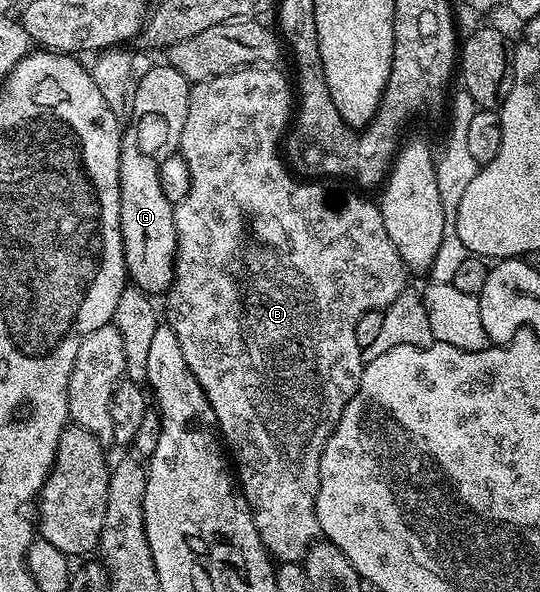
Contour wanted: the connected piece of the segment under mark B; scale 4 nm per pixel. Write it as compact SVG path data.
M276 67L234 69L230 73L211 77L208 81L201 81L189 88L186 123L182 127L178 153L189 165L190 187L186 197L174 205L176 264L172 287L166 294L166 324L174 331L174 335L178 335L178 347L182 347L182 355L186 355L190 371L194 371L194 379L198 379L206 399L210 399L218 432L223 444L230 450L240 490L244 492L244 497L252 509L252 518L258 527L258 535L268 550L268 556L280 563L303 562L308 548L321 536L316 514L316 496L320 482L322 451L334 427L342 419L342 411L346 403L350 403L365 367L364 361L361 360L361 347L355 338L355 324L368 311L387 309L406 289L409 284L408 277L410 278L409 270L404 268L404 260L398 255L394 243L390 243L390 235L386 235L386 223L382 223L380 207L375 200L367 201L356 193L348 193L345 197L331 197L320 186L323 184L305 183L297 179L290 172L289 166L281 158L281 162L276 158L276 148L279 145L281 148L282 138L289 128L293 113L294 93L290 88L289 78L287 81Z

